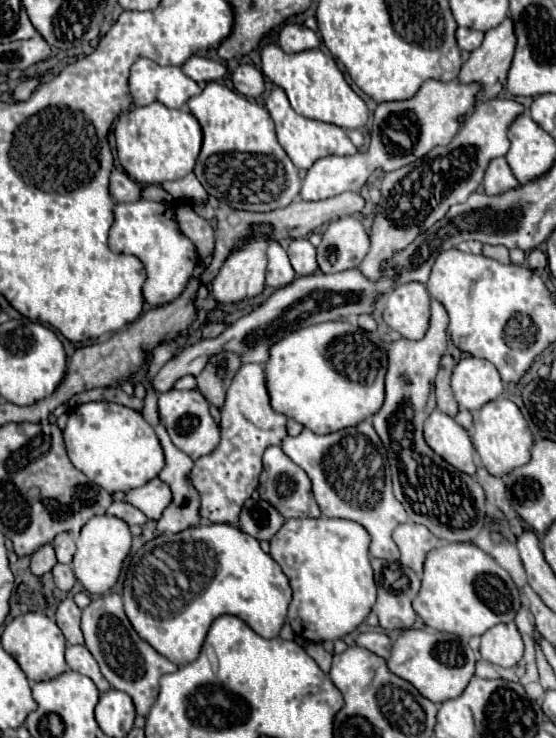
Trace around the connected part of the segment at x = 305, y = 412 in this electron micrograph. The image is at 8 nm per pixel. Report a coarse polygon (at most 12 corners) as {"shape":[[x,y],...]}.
{"shape":[[348,321],[268,349],[274,411],[316,435],[384,403],[386,343]]}

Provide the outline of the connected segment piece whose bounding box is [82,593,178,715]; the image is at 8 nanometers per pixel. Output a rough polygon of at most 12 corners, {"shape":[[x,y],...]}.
{"shape":[[118,593],[82,609],[86,649],[146,715],[178,667],[138,637]]}

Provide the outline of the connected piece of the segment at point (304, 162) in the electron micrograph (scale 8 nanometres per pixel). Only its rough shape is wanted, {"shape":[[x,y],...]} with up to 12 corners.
{"shape":[[274,87],[266,109],[298,169],[356,155],[346,131],[298,115]]}

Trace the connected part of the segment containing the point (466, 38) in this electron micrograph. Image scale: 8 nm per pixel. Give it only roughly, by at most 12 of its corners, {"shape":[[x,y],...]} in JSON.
{"shape":[[458,27],[458,47],[474,51],[482,43],[484,33]]}

